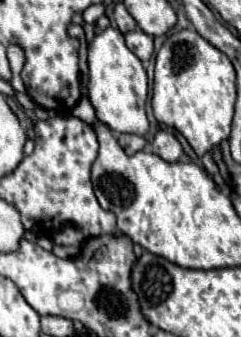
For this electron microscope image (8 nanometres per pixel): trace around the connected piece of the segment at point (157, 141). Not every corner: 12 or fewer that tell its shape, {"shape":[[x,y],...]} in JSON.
{"shape":[[160,130],[152,152],[166,162],[178,162],[184,150],[174,134]]}

